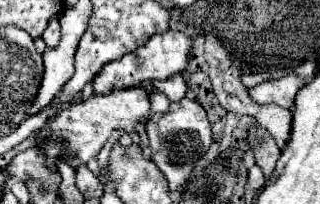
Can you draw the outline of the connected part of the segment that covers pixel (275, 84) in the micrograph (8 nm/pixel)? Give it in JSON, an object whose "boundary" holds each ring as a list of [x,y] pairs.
{"boundary":[[[287,74],[283,78],[265,80],[253,88],[249,88],[249,96],[257,104],[277,104],[283,108],[291,108],[295,94],[299,92],[301,86],[303,86],[303,82],[295,74]]]}

